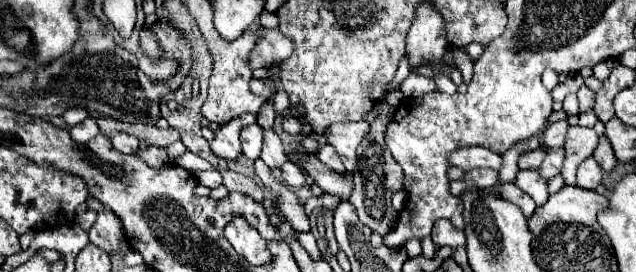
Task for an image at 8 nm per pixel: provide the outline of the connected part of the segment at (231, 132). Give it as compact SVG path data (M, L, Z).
M244 114L238 116L236 120L230 120L228 124L220 126L220 130L216 132L214 140L210 142L212 152L218 158L224 160L236 160L242 154L242 144L240 144L240 130L248 124L256 124L256 116L252 114Z

